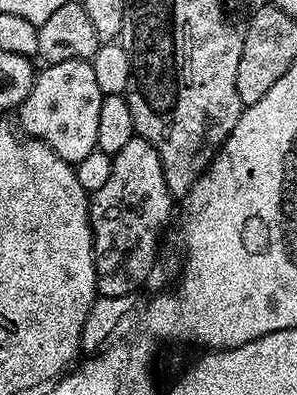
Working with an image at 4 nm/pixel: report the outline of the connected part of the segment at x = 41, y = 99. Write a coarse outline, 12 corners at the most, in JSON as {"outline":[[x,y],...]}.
{"outline":[[91,60],[45,64],[18,107],[62,160],[97,152]]}

